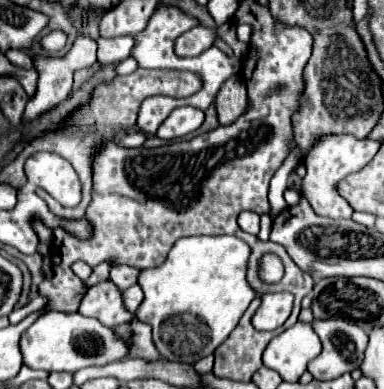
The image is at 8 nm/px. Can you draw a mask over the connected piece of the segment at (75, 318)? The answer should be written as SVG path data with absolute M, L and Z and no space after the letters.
M46 312L42 314L20 340L20 350L24 364L46 372L78 372L86 366L106 366L110 362L120 362L130 354L130 344L118 336L114 330L106 328L98 320L84 318L78 312Z

